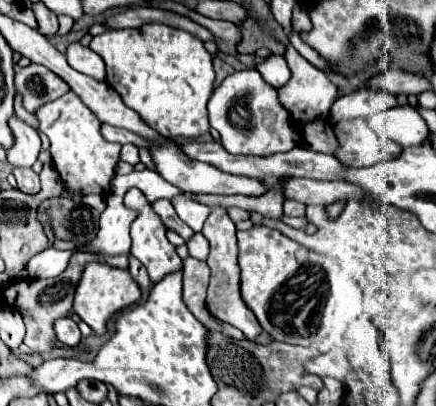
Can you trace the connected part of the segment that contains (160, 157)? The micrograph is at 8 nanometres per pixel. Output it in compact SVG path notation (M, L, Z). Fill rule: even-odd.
M166 140L166 144L160 146L160 148L152 148L150 154L156 162L158 174L164 180L168 180L170 184L178 186L182 192L192 192L192 194L242 194L242 196L262 196L262 194L268 192L268 184L264 180L228 174L228 172L222 172L220 168L216 168L212 164L188 160L188 156L184 156L182 152L176 152L176 148L172 148L170 140Z

